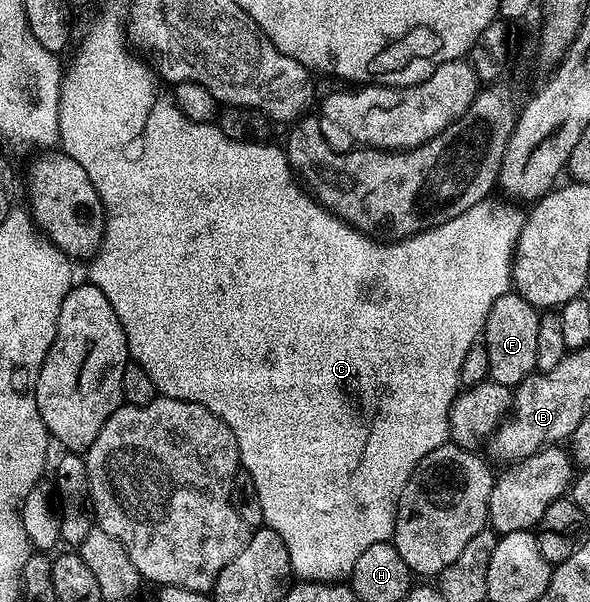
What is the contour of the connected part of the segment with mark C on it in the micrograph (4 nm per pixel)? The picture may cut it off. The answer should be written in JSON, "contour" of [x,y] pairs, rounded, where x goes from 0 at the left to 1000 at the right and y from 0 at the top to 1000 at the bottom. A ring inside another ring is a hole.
{"contour":[[[195,28],[171,30],[149,51],[147,63],[136,71],[134,83],[129,85],[127,96],[120,101],[120,110],[117,106],[112,110],[100,153],[98,239],[103,243],[105,252],[117,256],[124,264],[131,264],[131,271],[137,271],[137,277],[144,277],[144,291],[151,291],[151,304],[158,304],[158,311],[164,311],[164,324],[175,339],[178,360],[175,400],[153,429],[154,460],[151,460],[151,467],[153,472],[163,473],[175,485],[178,497],[185,497],[192,517],[198,517],[198,530],[212,550],[220,598],[227,605],[237,606],[246,616],[246,623],[253,623],[253,630],[259,630],[264,654],[307,663],[320,669],[334,669],[341,676],[361,683],[361,689],[368,689],[392,711],[402,729],[405,771],[429,796],[429,802],[436,809],[436,829],[442,829],[446,872],[469,882],[469,889],[476,889],[476,895],[483,895],[483,909],[490,909],[493,950],[507,965],[575,968],[593,960],[598,942],[605,935],[605,929],[612,929],[615,917],[625,915],[625,909],[632,909],[632,902],[663,899],[668,894],[676,824],[686,802],[693,802],[700,782],[714,769],[714,762],[720,762],[720,756],[727,756],[727,749],[741,749],[741,743],[759,738],[761,683],[771,666],[771,658],[781,650],[778,638],[781,601],[788,598],[788,583],[795,583],[795,576],[802,576],[814,565],[822,537],[829,530],[829,510],[836,510],[836,503],[868,478],[866,437],[873,424],[873,405],[878,404],[880,387],[886,380],[888,355],[885,352],[880,355],[873,347],[846,341],[832,342],[831,332],[814,334],[812,339],[795,344],[795,350],[775,357],[775,364],[761,364],[703,394],[685,394],[683,399],[668,404],[644,404],[624,389],[610,387],[607,380],[586,374],[576,360],[568,360],[553,344],[541,339],[503,299],[493,272],[486,269],[486,256],[475,243],[471,248],[469,243],[459,239],[441,244],[431,234],[397,234],[371,216],[369,206],[334,204],[314,193],[300,178],[292,150],[278,140],[268,120],[258,110],[254,115],[232,90],[222,88],[220,78],[215,76],[215,61],[208,56],[208,42]]]}

